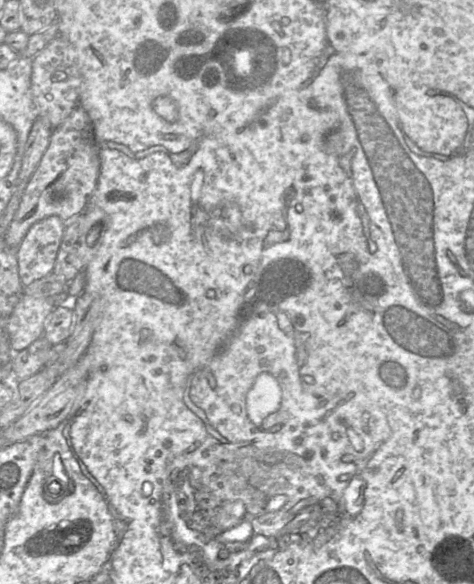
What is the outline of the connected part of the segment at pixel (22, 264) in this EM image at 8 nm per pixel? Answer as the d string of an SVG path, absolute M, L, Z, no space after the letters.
M49 216L32 225L17 248L18 273L23 286L53 272L65 231L59 216Z

